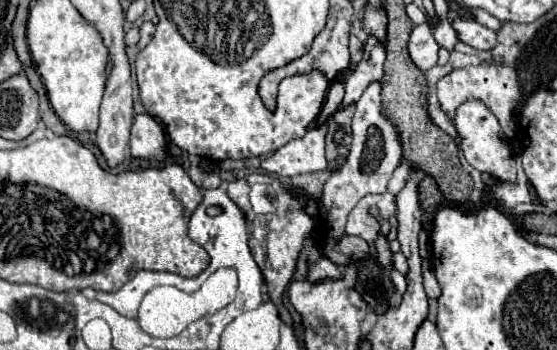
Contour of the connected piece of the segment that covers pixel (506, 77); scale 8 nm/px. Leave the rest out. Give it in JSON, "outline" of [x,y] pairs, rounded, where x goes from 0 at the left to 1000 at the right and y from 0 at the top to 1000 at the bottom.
{"outline":[[[846,186],[846,191],[817,197],[817,203],[810,203],[806,214],[792,220],[785,231],[785,277],[788,277],[792,311],[806,329],[810,346],[813,346],[813,329],[817,329],[817,317],[820,317],[820,306],[828,294],[846,289],[846,283],[867,289],[874,306],[882,306],[885,329],[892,334],[892,346],[907,369],[907,386],[910,391],[925,386],[921,317],[928,311],[937,283],[937,266],[932,251],[928,203],[921,191],[914,191],[914,186]]]}

